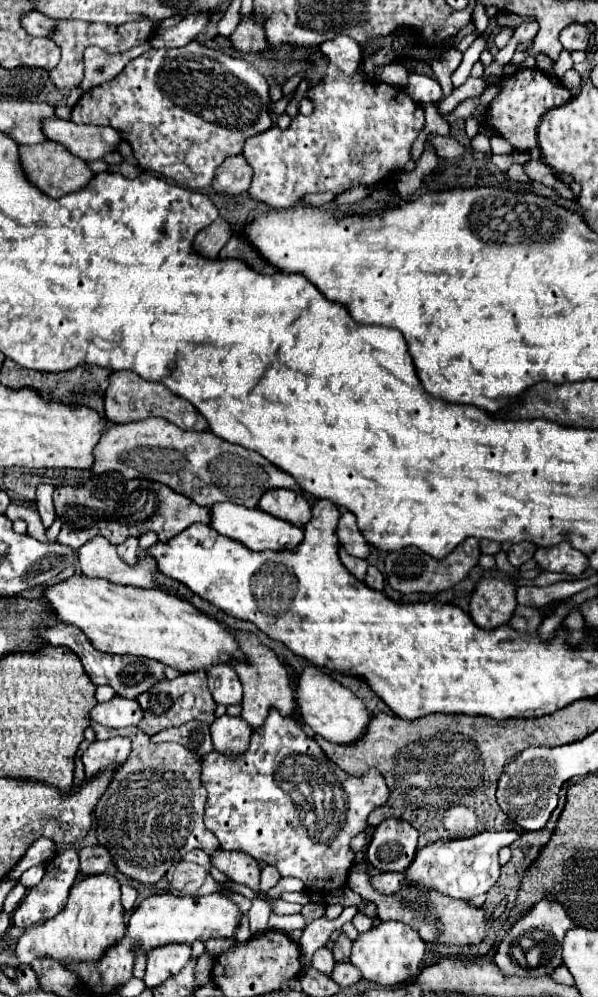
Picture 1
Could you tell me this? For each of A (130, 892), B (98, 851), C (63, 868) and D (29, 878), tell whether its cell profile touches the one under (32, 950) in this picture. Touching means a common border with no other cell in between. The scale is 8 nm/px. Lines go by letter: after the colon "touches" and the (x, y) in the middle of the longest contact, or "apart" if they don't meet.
A: touches (121, 900)
B: touches (93, 874)
C: touches (60, 911)
D: apart

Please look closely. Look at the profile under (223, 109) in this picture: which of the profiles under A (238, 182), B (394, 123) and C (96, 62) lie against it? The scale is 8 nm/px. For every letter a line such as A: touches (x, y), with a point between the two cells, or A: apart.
A: touches (221, 163)
B: touches (253, 136)
C: touches (118, 73)

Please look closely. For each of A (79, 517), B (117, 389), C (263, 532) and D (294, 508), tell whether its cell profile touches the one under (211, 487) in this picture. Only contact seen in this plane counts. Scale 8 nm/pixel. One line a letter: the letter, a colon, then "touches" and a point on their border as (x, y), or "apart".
A: touches (158, 482)
B: touches (148, 417)
C: touches (233, 503)
D: touches (279, 487)

